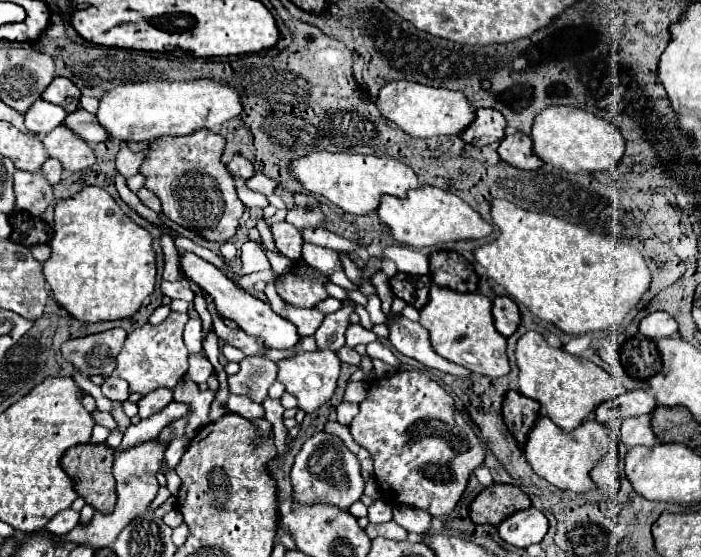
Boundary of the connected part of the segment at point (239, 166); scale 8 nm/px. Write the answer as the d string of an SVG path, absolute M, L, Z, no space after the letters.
M236 156L236 158L228 164L228 170L230 170L234 176L240 176L240 178L244 178L244 180L248 180L248 178L254 176L254 166L252 166L252 162L248 162L246 158L240 158L240 156Z

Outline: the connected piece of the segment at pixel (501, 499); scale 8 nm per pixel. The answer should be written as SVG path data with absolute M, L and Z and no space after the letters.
M494 484L484 488L470 506L470 518L474 524L498 526L514 512L530 508L530 498L512 484Z

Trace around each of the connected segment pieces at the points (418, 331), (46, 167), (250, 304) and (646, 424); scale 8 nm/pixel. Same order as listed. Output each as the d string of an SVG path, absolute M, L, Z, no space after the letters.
M398 316L398 320L388 320L390 326L390 344L404 356L414 358L422 362L428 368L454 374L458 378L470 378L472 372L464 370L462 366L456 366L448 362L446 358L440 358L432 346L430 346L430 336L428 330L424 330L418 322L410 322L404 316Z
M48 158L48 160L42 164L40 172L48 178L48 182L58 184L58 182L60 182L60 176L62 176L62 172L64 172L64 168L62 168L62 164L60 164L56 158Z
M182 252L180 258L178 258L178 266L180 266L180 274L186 280L190 280L196 286L200 286L200 290L206 292L214 300L214 308L216 308L216 314L220 318L234 320L246 334L262 338L268 348L286 350L286 348L294 348L298 344L298 332L296 332L296 326L290 320L278 316L268 306L268 302L262 302L262 300L250 296L248 292L244 292L238 284L234 284L228 276L224 276L224 272L220 272L214 264L202 260L200 256L196 256L192 252Z
M628 418L622 422L622 436L620 440L628 446L628 448L634 448L634 446L654 446L656 444L656 436L652 434L652 428L650 428L650 418Z

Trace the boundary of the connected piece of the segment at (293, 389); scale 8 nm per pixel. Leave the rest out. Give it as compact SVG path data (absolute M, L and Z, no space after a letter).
M318 350L318 352L302 352L296 358L282 360L278 362L278 380L286 386L290 394L298 398L298 408L304 410L306 414L316 412L320 406L324 406L334 390L336 390L336 380L340 374L340 358L334 350Z

